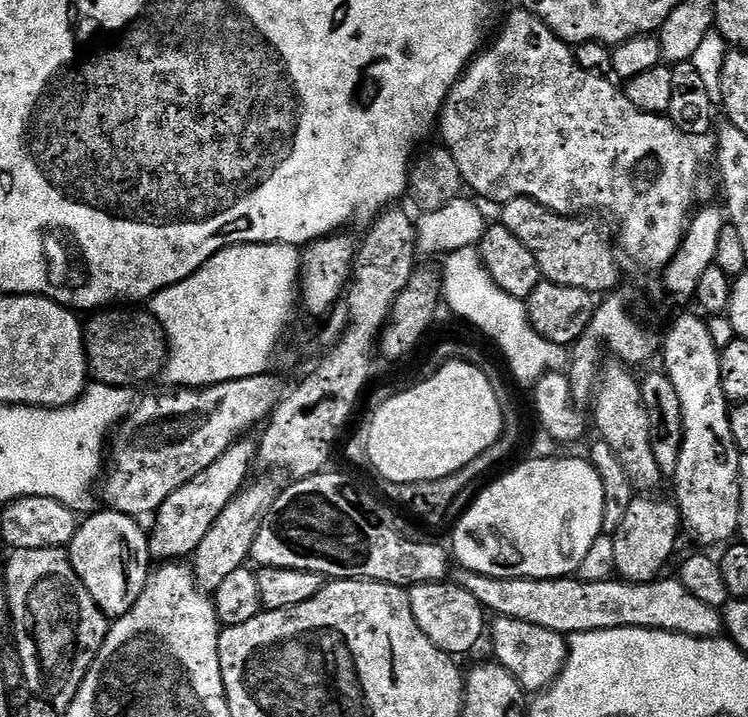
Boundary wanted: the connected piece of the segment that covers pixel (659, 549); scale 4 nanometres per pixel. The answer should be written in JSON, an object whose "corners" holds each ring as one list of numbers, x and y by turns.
{"corners":[[640,494,637,500,628,504,620,525,614,530,615,575,632,584,645,584,657,579,664,563,672,556,676,548,676,539,682,533,680,511,671,499,651,500,651,495]]}

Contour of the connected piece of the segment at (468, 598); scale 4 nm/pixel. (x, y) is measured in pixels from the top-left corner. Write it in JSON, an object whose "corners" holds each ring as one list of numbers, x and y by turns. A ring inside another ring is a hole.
{"corners":[[441,582,438,584,416,584,408,592,410,610,414,614,414,622,438,646,453,658,461,658,486,634,486,610,464,588,455,582]]}

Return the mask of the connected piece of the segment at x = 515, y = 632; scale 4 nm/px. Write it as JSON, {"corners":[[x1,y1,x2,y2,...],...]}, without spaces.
{"corners":[[496,616,490,624,490,638,497,663,516,679,525,693,536,694,549,687,566,663,566,640,557,632,534,626,530,622,518,622,514,618]]}

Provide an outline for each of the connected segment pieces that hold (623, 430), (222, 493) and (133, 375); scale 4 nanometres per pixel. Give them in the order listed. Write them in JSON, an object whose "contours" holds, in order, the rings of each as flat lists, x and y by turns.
{"contours":[[[605,363,599,369,599,379,594,391,596,404,596,428,608,448,620,459,628,480,636,490,652,490,660,484,660,464,656,461,656,452,652,449,652,424,650,413,643,402,641,381,631,376,623,363]],[[241,438,218,458,206,470,202,470,186,486,174,490,166,502,154,513,156,529,150,532,150,552,153,557,188,558,193,555,198,545,210,532,215,520,226,509,228,503,249,483,248,471,252,468,252,460,257,459,258,444,255,439]],[[104,310,97,313,91,325,85,327,85,352,88,360,89,375,93,381,112,387,135,387,136,384,146,382,154,376,159,377,163,373,166,359,168,358,168,340,164,328,156,320,152,313,120,312,124,310]]]}

